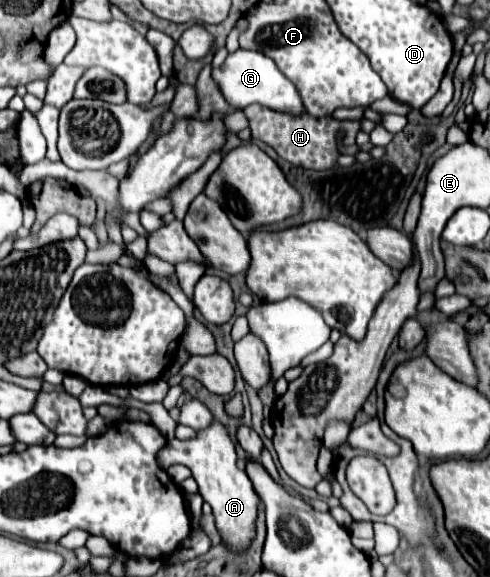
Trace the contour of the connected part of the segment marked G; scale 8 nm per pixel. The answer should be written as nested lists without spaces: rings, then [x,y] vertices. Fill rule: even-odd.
[[[238,49],[234,53],[228,53],[226,61],[220,67],[212,69],[212,79],[218,85],[220,93],[224,95],[226,103],[232,105],[234,109],[244,109],[252,103],[260,103],[264,107],[272,107],[276,111],[288,111],[288,113],[294,113],[294,115],[302,115],[306,111],[298,91],[292,85],[292,81],[288,81],[278,71],[274,61],[266,55],[262,55],[260,51]]]

